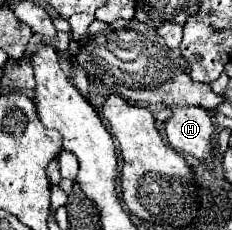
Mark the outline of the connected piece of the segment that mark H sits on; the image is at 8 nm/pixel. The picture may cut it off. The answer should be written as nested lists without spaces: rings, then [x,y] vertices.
[[[170,106],[170,112],[172,116],[164,122],[170,146],[198,160],[214,158],[216,128],[212,124],[212,114],[198,106]]]

